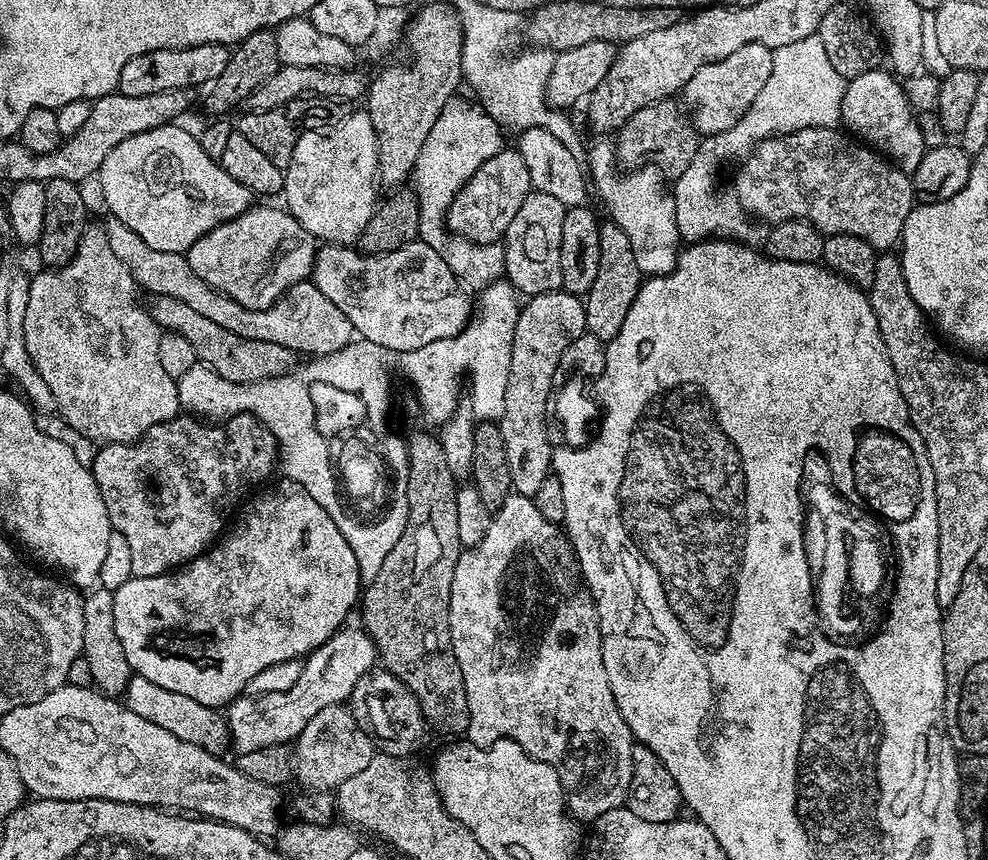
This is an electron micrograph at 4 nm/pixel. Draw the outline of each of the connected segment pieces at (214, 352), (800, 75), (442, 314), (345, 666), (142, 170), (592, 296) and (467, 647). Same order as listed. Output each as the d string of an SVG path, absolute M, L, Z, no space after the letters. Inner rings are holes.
M157 296L152 302L150 311L157 326L164 332L182 334L182 338L186 338L186 342L194 346L197 361L212 371L222 374L222 378L230 382L253 384L259 380L274 379L276 376L283 376L285 372L293 371L297 363L297 353L291 352L286 346L242 338L234 334L234 330L225 330L223 326L217 326L212 319L197 314L192 307L186 306L186 302L178 302L178 298Z
M819 35L802 38L802 42L790 42L790 46L775 49L771 56L770 78L766 78L762 94L750 102L750 110L746 110L730 130L703 137L690 166L675 177L674 206L681 241L698 244L702 240L731 238L759 249L766 242L769 225L749 216L735 195L716 196L716 167L723 160L743 161L760 141L772 136L785 136L803 128L836 128L840 124L846 80L830 66Z
M419 238L410 241L406 246L402 246L402 250L394 250L390 254L382 254L381 256L367 256L365 252L360 251L359 247L347 244L321 243L316 250L310 279L313 284L318 286L318 290L322 290L322 294L326 294L326 298L330 298L330 302L334 302L334 306L338 306L338 310L342 310L342 314L346 314L346 318L350 318L352 331L357 337L374 342L385 348L387 352L398 353L418 350L418 346L426 346L430 342L438 342L442 338L457 336L468 327L470 317L474 312L474 304L473 301L472 304L468 301L467 294L469 295L469 293L466 291L465 285L450 270L450 266L446 266L442 254L438 254L438 250L434 250L434 246L430 246L425 240Z
M341 627L340 631L333 634L322 646L313 648L308 653L298 674L298 682L294 682L294 686L290 686L290 690L265 696L244 694L227 705L228 735L231 747L233 749L236 747L237 753L262 750L266 746L288 744L295 741L296 737L302 734L302 730L306 730L306 722L310 722L310 718L314 718L314 714L318 714L318 710L322 710L322 706L344 704L351 697L354 686L358 686L358 678L362 678L362 674L372 671L378 657L376 643L368 637L368 633L364 631L363 627L348 627Z
M176 122L163 124L154 130L146 130L146 134L134 134L134 138L126 138L126 142L118 142L118 146L106 154L98 181L104 204L112 211L111 219L130 226L130 230L134 230L146 246L154 246L154 250L187 253L198 238L253 207L254 194L246 190L242 182L234 182L220 162L212 160L210 154L202 150L199 139L180 126Z
M610 218L601 223L598 246L598 275L594 277L594 286L590 286L587 296L583 297L584 313L586 331L607 342L615 338L618 330L622 330L622 322L626 322L626 314L630 314L630 306L640 289L642 273L638 270L638 262L634 262L634 250L630 250L626 230L622 230L622 226Z
M510 494L502 502L500 508L492 512L492 521L486 530L486 538L478 542L471 550L461 551L458 566L454 566L454 582L450 586L450 638L454 658L458 658L458 666L462 670L466 702L470 710L467 739L481 746L493 744L495 740L513 740L526 750L528 756L538 758L538 762L546 762L554 768L564 787L566 806L577 821L595 822L602 814L615 808L625 807L628 799L628 787L632 777L632 731L626 726L626 718L618 710L618 702L614 702L614 694L610 690L610 682L606 678L606 666L602 662L602 642L600 641L600 619L596 613L596 603L584 583L584 575L580 573L580 562L572 543L562 531L561 525L550 522L539 512L535 499L530 496Z

